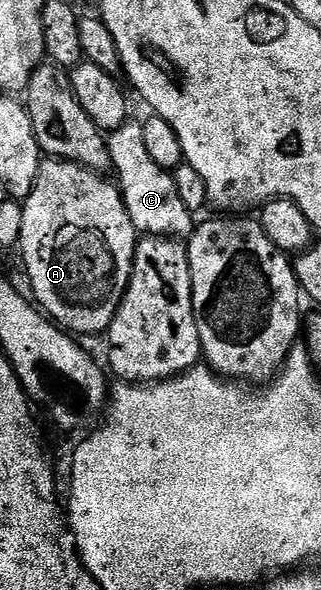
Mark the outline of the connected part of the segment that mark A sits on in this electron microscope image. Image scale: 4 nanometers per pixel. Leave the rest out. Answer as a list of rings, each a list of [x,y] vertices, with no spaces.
[[[47,158],[40,163],[39,173],[35,178],[35,184],[31,187],[31,192],[27,199],[22,201],[23,217],[21,218],[20,238],[17,243],[17,251],[23,255],[23,268],[27,271],[27,276],[31,279],[31,292],[34,303],[54,323],[68,333],[79,336],[91,336],[94,332],[106,333],[111,319],[115,316],[116,309],[119,308],[119,301],[127,287],[127,279],[131,277],[131,262],[135,257],[135,246],[137,243],[137,233],[129,214],[123,205],[123,196],[118,187],[110,179],[104,178],[100,173],[93,172],[89,168],[83,168],[79,164],[73,164],[69,160],[62,158]]]

